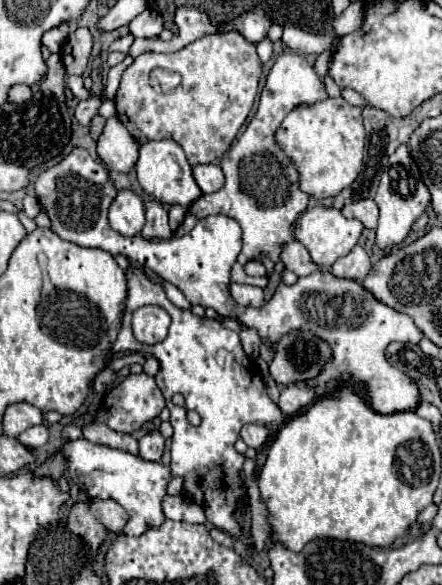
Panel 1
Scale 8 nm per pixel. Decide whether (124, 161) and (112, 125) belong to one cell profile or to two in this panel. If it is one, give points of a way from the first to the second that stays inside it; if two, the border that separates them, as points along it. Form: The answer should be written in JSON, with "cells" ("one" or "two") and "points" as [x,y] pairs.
{"cells":"one","points":[[116,143]]}

